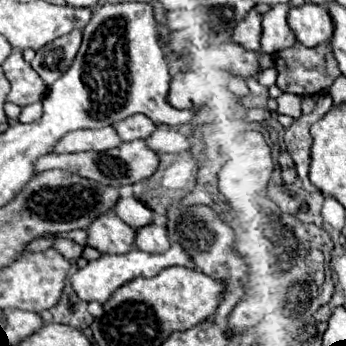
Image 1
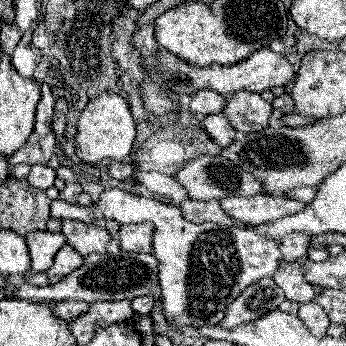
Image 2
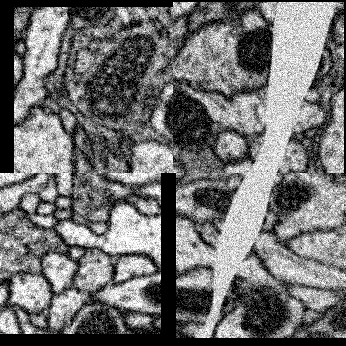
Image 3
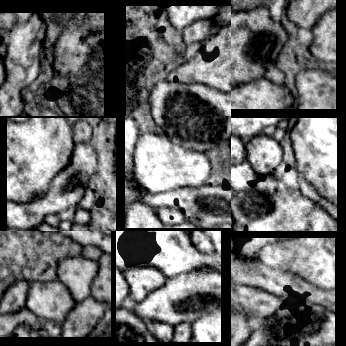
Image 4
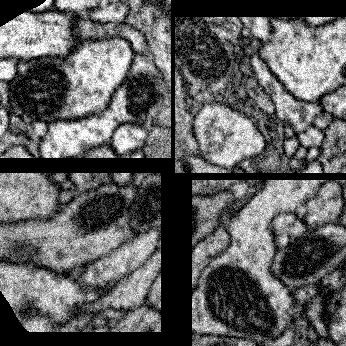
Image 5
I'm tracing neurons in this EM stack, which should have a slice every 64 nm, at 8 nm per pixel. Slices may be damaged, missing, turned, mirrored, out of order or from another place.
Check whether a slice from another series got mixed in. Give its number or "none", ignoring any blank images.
none

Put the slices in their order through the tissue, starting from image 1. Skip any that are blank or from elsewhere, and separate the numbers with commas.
1, 2, 5, 3, 4

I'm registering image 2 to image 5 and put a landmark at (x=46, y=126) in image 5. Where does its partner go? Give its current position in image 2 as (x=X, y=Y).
(x=271, y=48)

